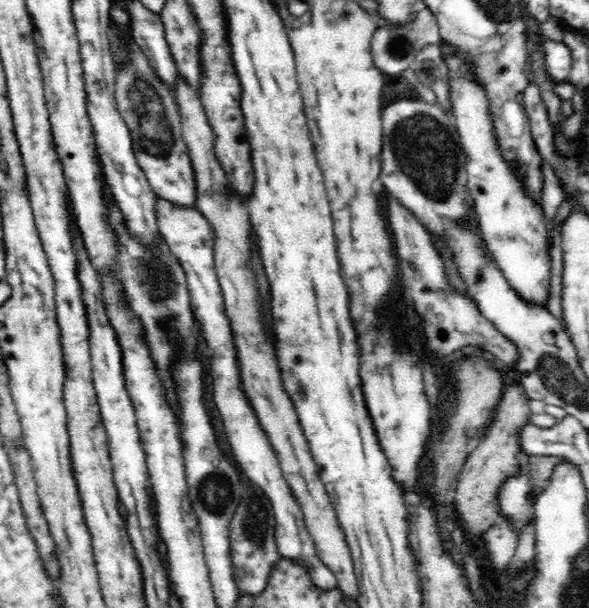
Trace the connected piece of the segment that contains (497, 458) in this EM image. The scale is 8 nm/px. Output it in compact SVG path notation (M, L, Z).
M511 385L503 391L503 397L495 409L492 421L487 424L480 433L480 441L475 451L464 463L460 475L456 479L456 492L454 499L459 519L467 533L471 535L483 534L501 521L501 513L498 507L499 492L503 484L511 475L515 475L521 467L519 459L525 455L521 447L520 435L522 429L529 422L533 409L528 402L528 395L524 387Z

